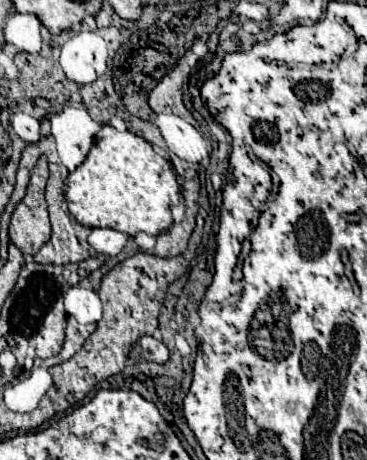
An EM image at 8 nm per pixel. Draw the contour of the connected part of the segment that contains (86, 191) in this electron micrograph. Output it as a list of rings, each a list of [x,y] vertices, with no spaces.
[[[102,125],[86,161],[68,175],[66,201],[68,211],[86,227],[110,227],[128,235],[136,235],[138,231],[160,235],[172,225],[172,207],[180,203],[180,185],[174,177],[174,167],[170,161],[158,155],[144,137],[132,131],[116,131],[110,125]]]

